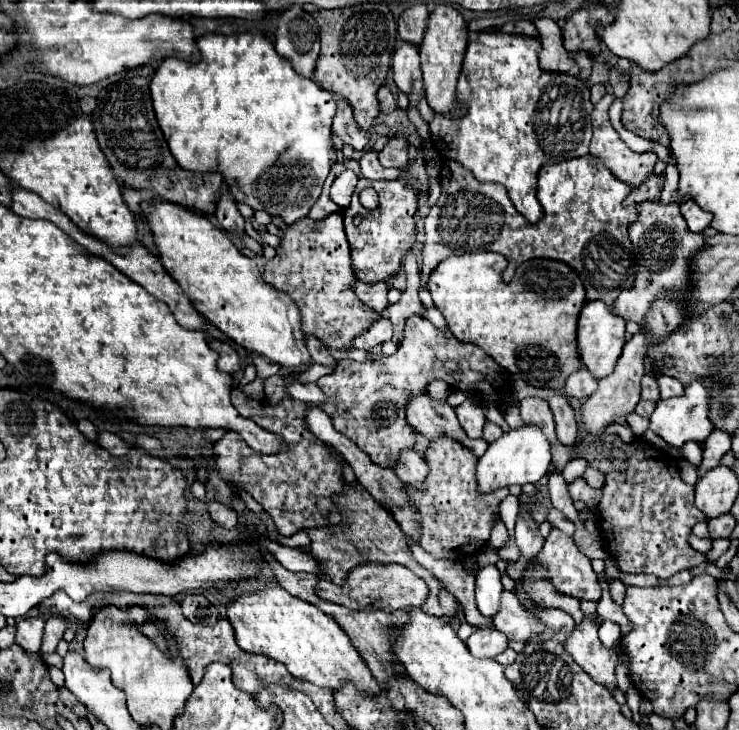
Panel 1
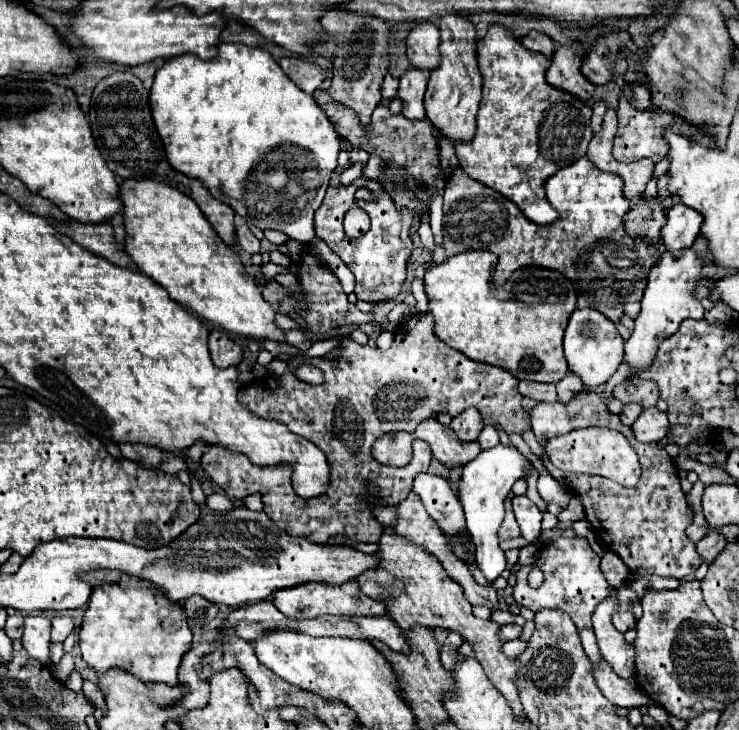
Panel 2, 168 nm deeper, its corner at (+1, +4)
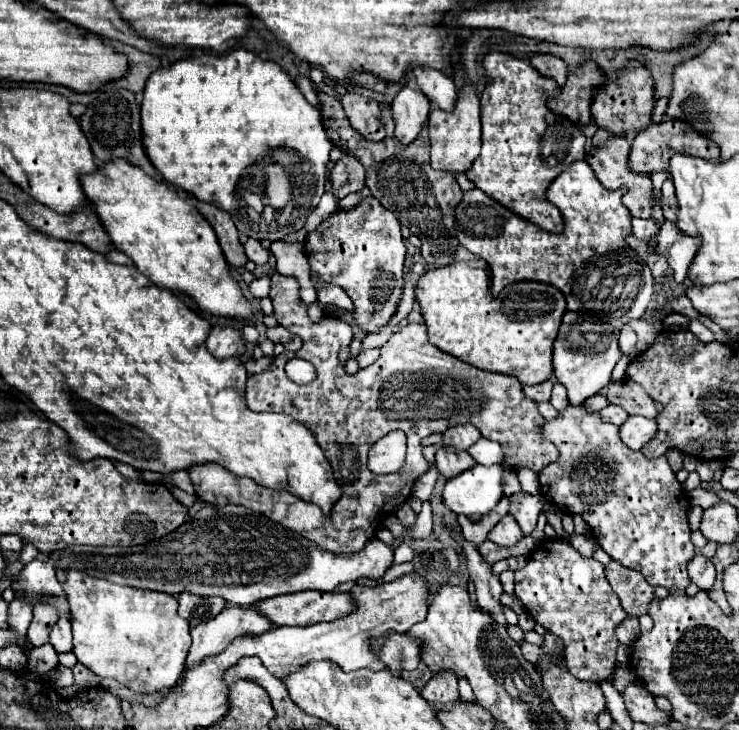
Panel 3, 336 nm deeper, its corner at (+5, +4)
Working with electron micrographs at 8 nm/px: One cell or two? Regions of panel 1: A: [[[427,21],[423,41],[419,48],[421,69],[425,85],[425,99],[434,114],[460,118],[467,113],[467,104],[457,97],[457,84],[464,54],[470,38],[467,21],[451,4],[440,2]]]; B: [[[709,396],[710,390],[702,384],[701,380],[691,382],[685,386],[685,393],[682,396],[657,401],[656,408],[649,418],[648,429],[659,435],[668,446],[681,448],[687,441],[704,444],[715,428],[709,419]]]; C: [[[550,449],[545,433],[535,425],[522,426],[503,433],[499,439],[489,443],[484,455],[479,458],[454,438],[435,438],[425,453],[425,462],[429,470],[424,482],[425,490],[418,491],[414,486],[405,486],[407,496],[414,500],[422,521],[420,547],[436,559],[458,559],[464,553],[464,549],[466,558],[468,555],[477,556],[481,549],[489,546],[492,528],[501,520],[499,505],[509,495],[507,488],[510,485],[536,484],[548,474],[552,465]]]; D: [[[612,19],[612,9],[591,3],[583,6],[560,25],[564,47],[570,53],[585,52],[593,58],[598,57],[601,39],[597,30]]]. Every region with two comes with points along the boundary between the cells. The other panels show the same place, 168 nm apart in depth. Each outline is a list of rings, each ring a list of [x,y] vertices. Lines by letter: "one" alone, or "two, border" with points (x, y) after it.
A: one
B: one
C: two, border (478, 458), (475, 468), (476, 489), (481, 493), (487, 493), (500, 487), (506, 488)
D: one

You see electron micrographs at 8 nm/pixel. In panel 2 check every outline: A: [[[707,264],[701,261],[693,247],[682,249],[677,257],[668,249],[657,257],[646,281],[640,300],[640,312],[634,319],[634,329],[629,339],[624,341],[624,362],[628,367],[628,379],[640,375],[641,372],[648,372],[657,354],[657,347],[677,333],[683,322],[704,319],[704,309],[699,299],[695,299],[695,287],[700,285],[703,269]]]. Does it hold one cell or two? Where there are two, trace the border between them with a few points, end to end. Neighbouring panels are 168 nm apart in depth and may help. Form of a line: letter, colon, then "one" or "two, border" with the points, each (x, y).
A: one

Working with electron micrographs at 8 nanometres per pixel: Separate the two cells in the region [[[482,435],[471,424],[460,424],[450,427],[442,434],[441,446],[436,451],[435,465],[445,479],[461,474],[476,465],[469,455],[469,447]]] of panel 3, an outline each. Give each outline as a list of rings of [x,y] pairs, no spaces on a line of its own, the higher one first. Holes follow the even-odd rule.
[[[460,424],[456,427],[450,427],[442,434],[441,446],[454,447],[459,451],[468,451],[469,447],[477,442],[482,435],[477,428],[471,424]]]
[[[440,446],[436,451],[435,465],[445,479],[452,479],[453,476],[461,474],[476,465],[473,457],[468,451],[459,451],[454,447]]]

